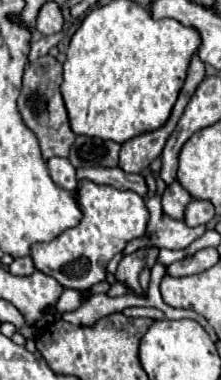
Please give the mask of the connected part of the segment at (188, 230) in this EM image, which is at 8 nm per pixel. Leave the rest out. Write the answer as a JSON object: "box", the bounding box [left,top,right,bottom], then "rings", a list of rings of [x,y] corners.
{"box":[123,181,205,253],"rings":[[[156,181],[157,193],[145,201],[149,211],[149,223],[141,237],[127,243],[123,253],[135,253],[137,249],[147,247],[165,247],[165,249],[185,249],[191,241],[201,237],[205,233],[205,227],[189,227],[183,221],[171,219],[161,209],[161,195],[167,185],[164,181]]]}

